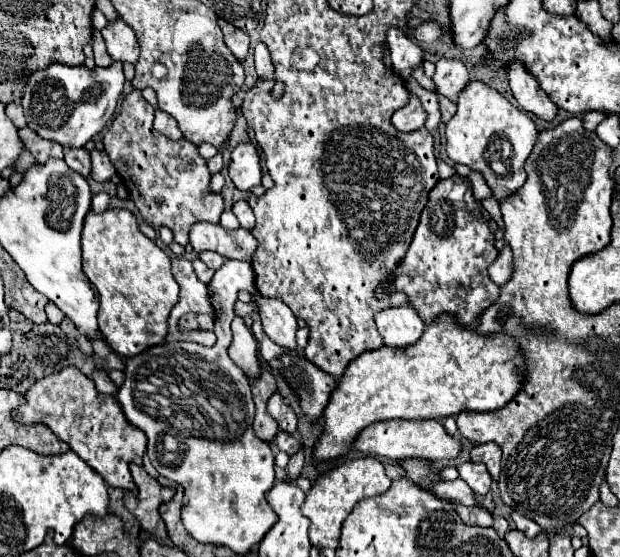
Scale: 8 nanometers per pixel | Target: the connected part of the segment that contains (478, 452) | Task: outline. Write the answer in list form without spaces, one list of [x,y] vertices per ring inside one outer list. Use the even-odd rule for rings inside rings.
[[[482,443],[482,445],[474,445],[472,453],[470,453],[474,463],[484,463],[492,475],[492,479],[498,479],[500,475],[500,457],[502,451],[498,445],[494,443]]]

